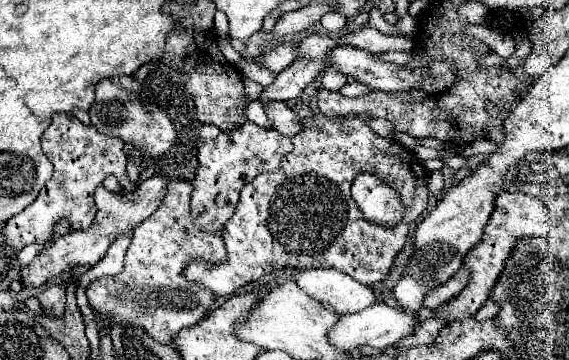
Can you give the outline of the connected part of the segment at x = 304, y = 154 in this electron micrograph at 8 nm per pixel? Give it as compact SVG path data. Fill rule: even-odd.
M319 116L319 118L303 118L303 124L305 124L303 130L291 138L295 148L281 160L281 168L279 168L277 172L259 174L249 186L245 186L245 188L241 190L241 200L239 200L239 204L237 204L237 208L235 208L235 216L227 220L225 228L221 228L221 236L223 236L225 248L227 248L227 260L225 260L225 262L211 264L211 262L207 262L207 260L195 258L195 260L187 262L187 266L185 266L185 278L187 278L187 280L205 284L205 288L209 288L215 296L223 298L223 296L235 294L239 288L243 288L243 286L247 286L247 284L251 284L251 282L257 282L257 280L261 280L265 274L271 274L271 272L275 272L275 270L295 270L295 268L301 270L301 268L313 268L313 266L315 266L315 268L337 268L337 270L349 274L351 278L355 278L357 282L367 284L367 286L373 286L373 284L383 282L383 280L387 278L389 268L393 266L395 256L399 254L399 250L403 248L403 244L405 244L407 238L409 238L407 234L409 234L411 224L427 210L427 198L429 198L429 194L427 194L427 170L423 168L423 164L415 158L415 154L413 154L409 148L401 146L397 140L381 138L379 134L375 134L375 132L371 130L371 126L369 126L367 120L361 120L361 116L349 116L349 118L325 118L325 116ZM359 172L377 172L389 186L393 186L393 188L403 196L407 212L405 212L405 220L403 220L401 224L397 224L397 226L385 230L383 226L377 226L377 224L367 222L367 220L363 218L363 214L359 212L359 208L357 208L357 204L353 202L351 192L349 192L349 188L351 188L351 184L353 184L353 176L357 176Z

